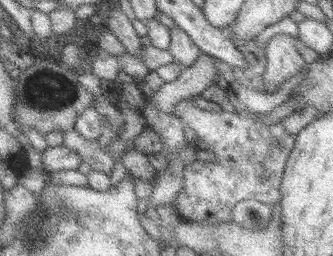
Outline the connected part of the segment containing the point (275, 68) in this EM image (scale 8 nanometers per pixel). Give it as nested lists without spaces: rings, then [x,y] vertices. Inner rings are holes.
[[[274,36],[263,48],[266,65],[262,84],[264,93],[272,94],[282,83],[300,72],[305,63],[296,51],[294,37]]]

